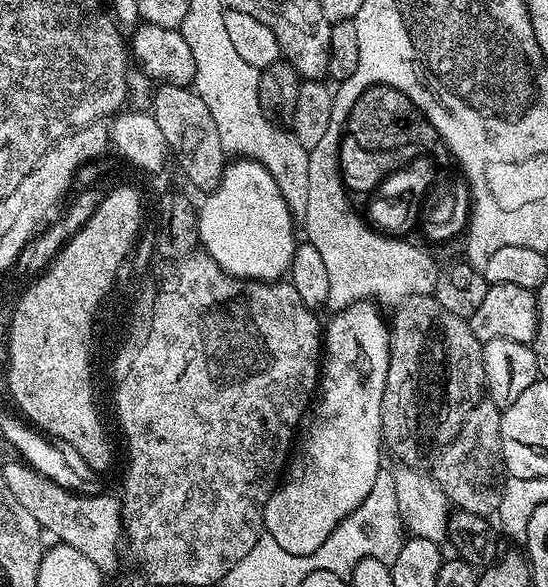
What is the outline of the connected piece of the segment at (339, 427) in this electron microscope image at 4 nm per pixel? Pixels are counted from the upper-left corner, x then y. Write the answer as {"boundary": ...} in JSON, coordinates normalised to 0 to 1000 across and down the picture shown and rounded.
{"boundary":[[[650,513],[626,530],[606,535],[604,552],[599,557],[595,552],[586,593],[586,678],[558,709],[544,736],[542,760],[522,797],[520,814],[491,847],[480,876],[485,910],[495,911],[498,922],[520,935],[520,942],[569,945],[586,935],[619,889],[637,881],[637,874],[644,874],[644,867],[673,847],[673,833],[681,833],[681,819],[688,819],[688,806],[695,799],[692,761],[695,768],[701,760],[695,683],[714,600],[710,550],[703,537],[699,543],[697,533],[682,514]]]}

